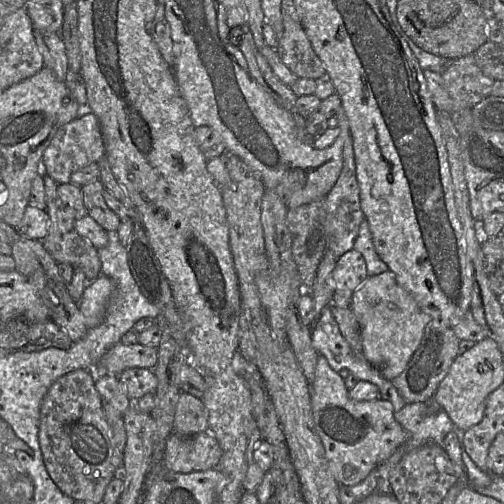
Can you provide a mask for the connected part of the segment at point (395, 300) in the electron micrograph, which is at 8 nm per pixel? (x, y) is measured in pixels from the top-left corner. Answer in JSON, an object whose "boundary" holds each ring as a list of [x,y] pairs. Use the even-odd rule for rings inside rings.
{"boundary":[[[390,270],[367,277],[352,292],[350,308],[360,326],[364,358],[392,381],[405,369],[432,319],[421,310],[412,294],[398,284]]]}

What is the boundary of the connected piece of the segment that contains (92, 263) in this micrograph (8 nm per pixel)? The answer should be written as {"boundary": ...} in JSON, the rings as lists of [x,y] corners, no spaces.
{"boundary":[[[43,171],[42,174],[45,185],[46,210],[49,216],[48,232],[42,241],[43,246],[57,263],[67,263],[72,265],[73,269],[81,269],[85,273],[87,281],[92,282],[101,275],[101,261],[98,250],[89,240],[77,233],[75,219],[58,195],[58,183]]]}

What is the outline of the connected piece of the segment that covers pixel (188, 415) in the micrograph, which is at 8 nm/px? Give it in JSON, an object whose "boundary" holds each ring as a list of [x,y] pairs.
{"boundary":[[[181,393],[176,405],[173,432],[184,436],[208,431],[208,411],[202,400]]]}

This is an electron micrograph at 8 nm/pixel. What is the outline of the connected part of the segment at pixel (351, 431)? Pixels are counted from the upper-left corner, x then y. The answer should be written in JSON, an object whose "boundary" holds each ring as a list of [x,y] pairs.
{"boundary":[[[322,355],[318,356],[314,379],[310,383],[310,398],[314,427],[324,447],[330,472],[339,485],[354,486],[362,482],[372,470],[391,457],[408,438],[408,433],[395,420],[394,407],[389,401],[350,399],[343,379],[330,368]]]}

